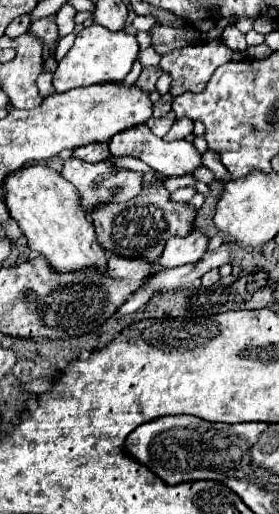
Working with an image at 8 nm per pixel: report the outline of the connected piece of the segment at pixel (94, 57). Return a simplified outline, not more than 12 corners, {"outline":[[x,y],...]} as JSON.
{"outline":[[91,24],[53,74],[57,92],[121,82],[139,54],[125,30]]}

